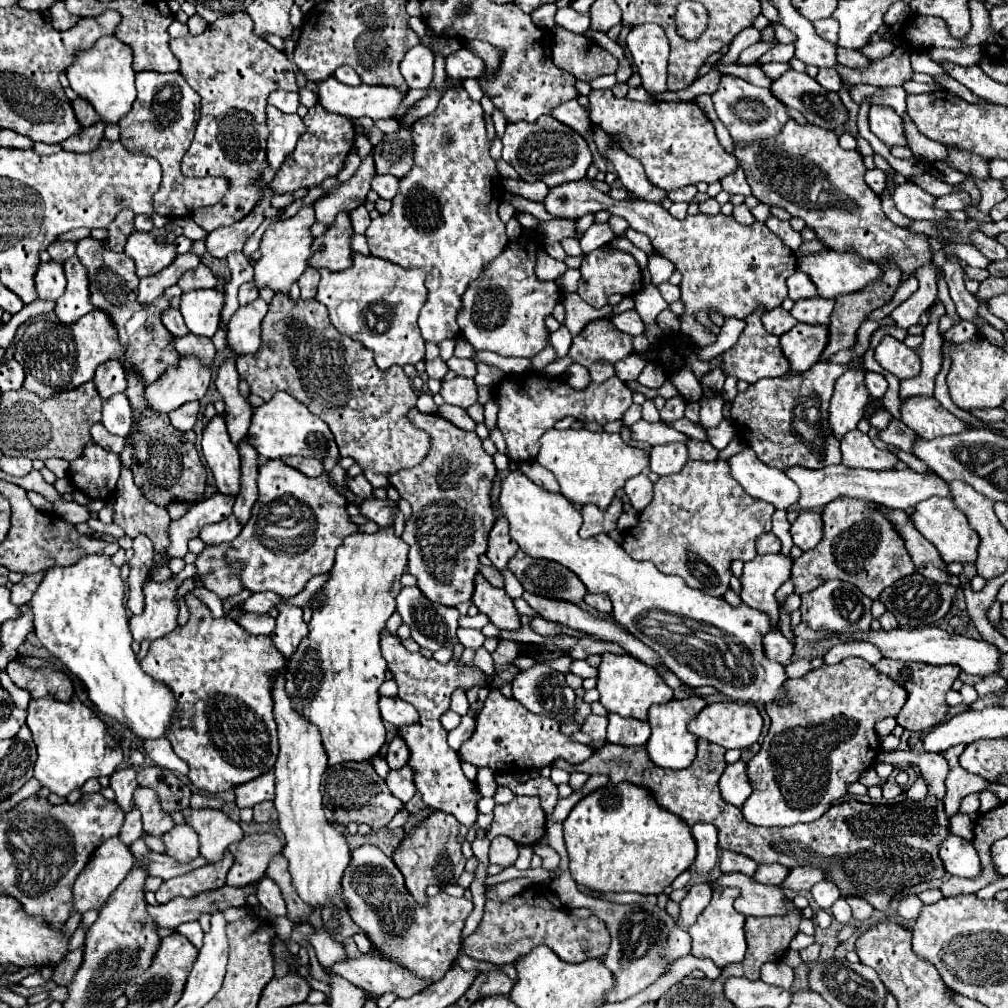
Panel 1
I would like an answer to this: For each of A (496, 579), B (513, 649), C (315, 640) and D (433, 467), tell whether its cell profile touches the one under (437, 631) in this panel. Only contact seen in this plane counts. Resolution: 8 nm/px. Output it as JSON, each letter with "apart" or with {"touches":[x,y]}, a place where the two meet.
{"A":"apart","B":"apart","C":{"touches":[395,598]},"D":{"touches":[433,600]}}

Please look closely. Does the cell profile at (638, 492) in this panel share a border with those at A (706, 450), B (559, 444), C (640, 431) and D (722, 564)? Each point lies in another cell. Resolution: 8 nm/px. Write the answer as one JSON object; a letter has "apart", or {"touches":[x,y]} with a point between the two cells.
{"A":"apart","B":{"touches":[631,478]},"C":"apart","D":{"touches":[651,499]}}

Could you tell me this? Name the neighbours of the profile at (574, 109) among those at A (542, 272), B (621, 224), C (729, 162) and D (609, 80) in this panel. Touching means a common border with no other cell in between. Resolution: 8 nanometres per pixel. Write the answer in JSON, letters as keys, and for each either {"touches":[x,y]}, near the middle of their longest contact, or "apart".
{"A":"apart","B":"apart","C":{"touches":[589,116]},"D":"apart"}

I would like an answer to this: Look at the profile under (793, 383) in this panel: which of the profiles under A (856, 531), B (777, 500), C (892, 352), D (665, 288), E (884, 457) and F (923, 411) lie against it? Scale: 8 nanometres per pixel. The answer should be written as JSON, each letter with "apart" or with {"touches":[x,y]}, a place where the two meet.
{"A":"apart","B":{"touches":[764,462]},"C":"apart","D":"apart","E":{"touches":[840,451]},"F":"apart"}

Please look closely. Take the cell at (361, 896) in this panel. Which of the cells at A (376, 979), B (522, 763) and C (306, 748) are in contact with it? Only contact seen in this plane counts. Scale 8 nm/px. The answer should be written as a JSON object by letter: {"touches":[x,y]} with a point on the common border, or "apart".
{"A":{"touches":[405,966]},"B":"apart","C":{"touches":[340,881]}}

